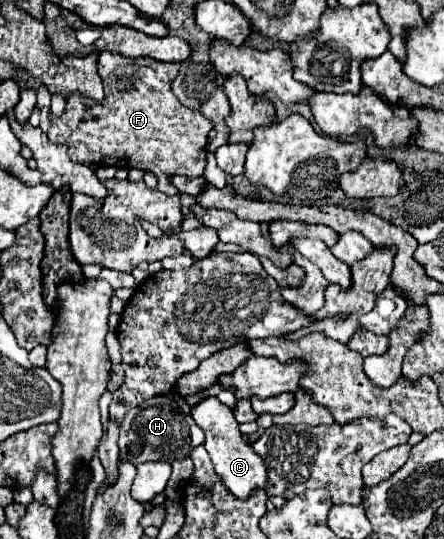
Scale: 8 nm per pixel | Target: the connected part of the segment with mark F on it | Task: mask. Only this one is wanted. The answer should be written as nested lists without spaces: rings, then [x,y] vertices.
[[[101,53],[97,59],[97,73],[105,85],[105,101],[95,103],[75,93],[67,99],[65,115],[51,117],[51,129],[47,133],[51,143],[67,145],[69,157],[75,163],[87,165],[111,165],[111,167],[135,167],[143,171],[155,173],[159,179],[159,191],[167,195],[175,195],[177,191],[169,185],[171,175],[185,175],[185,177],[201,177],[205,171],[205,157],[207,157],[207,135],[213,129],[211,121],[205,119],[201,113],[191,111],[179,103],[179,99],[171,93],[171,81],[179,73],[179,63],[163,63],[157,59],[141,57],[141,59],[127,59],[117,53]]]

